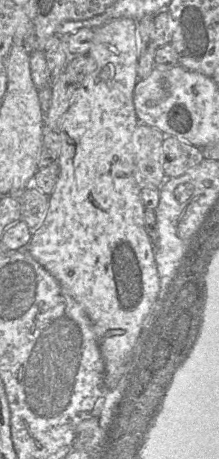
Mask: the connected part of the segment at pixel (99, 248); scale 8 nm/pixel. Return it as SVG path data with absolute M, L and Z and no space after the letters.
M119 18L109 23L94 28L93 45L90 55L96 62L96 68L86 78L82 80L75 91L70 106L65 113L60 127L61 150L58 160L60 172L53 192L49 196L49 207L41 225L32 230L32 237L25 249L39 262L55 279L61 287L72 296L85 309L96 335L100 352L105 364L105 384L109 388L115 388L122 376L127 376L130 370L131 352L137 342L144 320L154 303L158 290L159 282L157 267L154 256L153 243L144 228L145 208L140 198L140 188L134 176L134 154L132 136L138 124L138 118L134 106L134 89L138 82L138 36L137 22L130 18Z

